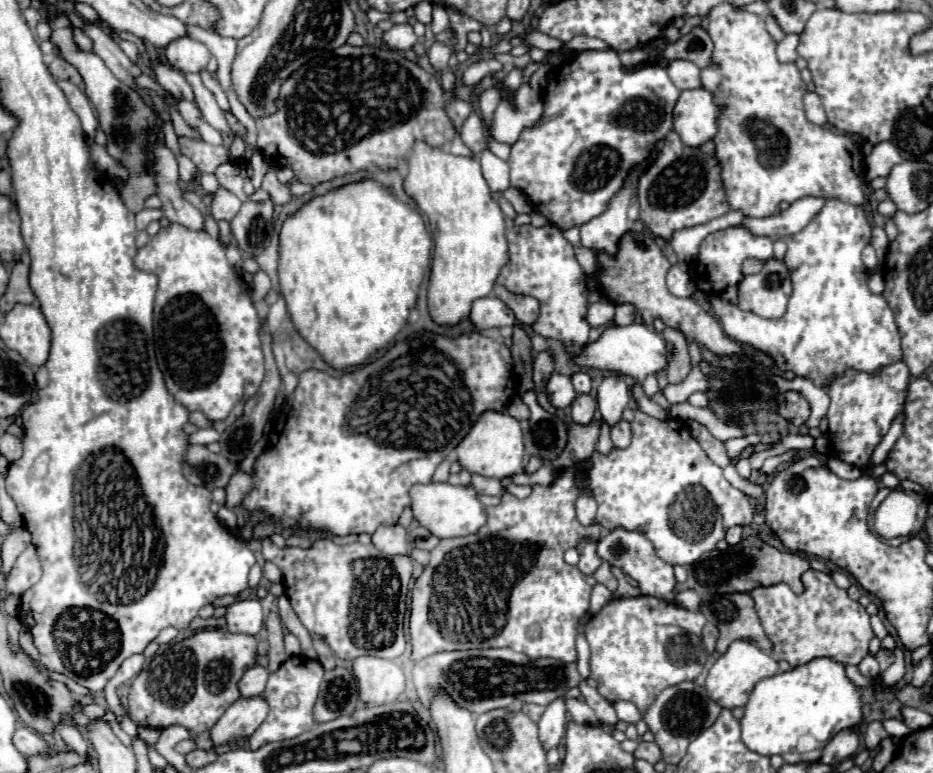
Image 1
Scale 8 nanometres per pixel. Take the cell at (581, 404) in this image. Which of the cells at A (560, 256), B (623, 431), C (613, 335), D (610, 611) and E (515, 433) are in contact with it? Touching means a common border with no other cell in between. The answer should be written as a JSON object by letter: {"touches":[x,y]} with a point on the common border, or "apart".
{"A":"apart","B":"apart","C":"apart","D":"apart","E":"apart"}

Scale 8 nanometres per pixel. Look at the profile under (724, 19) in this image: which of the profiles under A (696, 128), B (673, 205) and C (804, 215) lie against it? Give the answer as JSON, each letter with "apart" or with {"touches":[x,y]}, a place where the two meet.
{"A":{"touches":[718,103]},"B":{"touches":[723,181]},"C":{"touches":[807,197]}}

